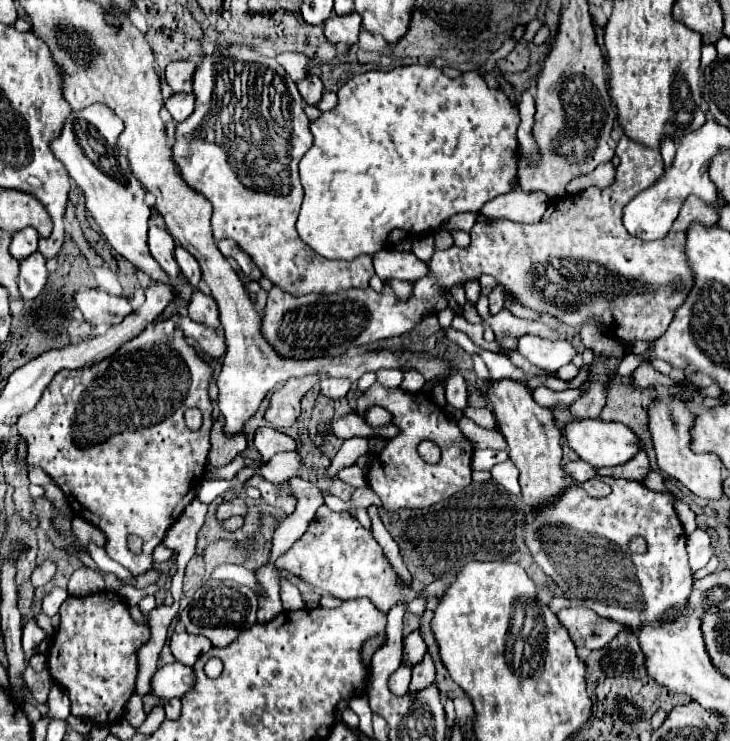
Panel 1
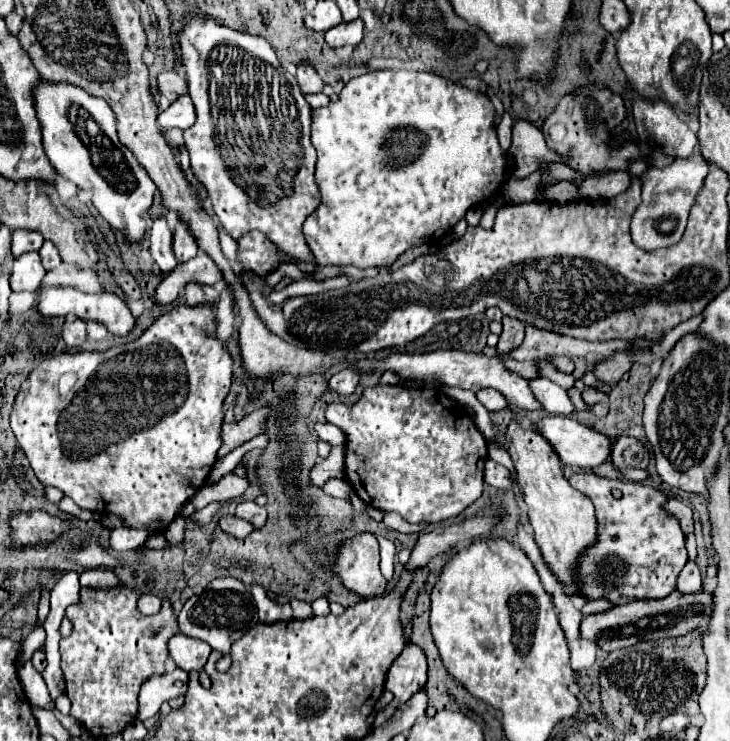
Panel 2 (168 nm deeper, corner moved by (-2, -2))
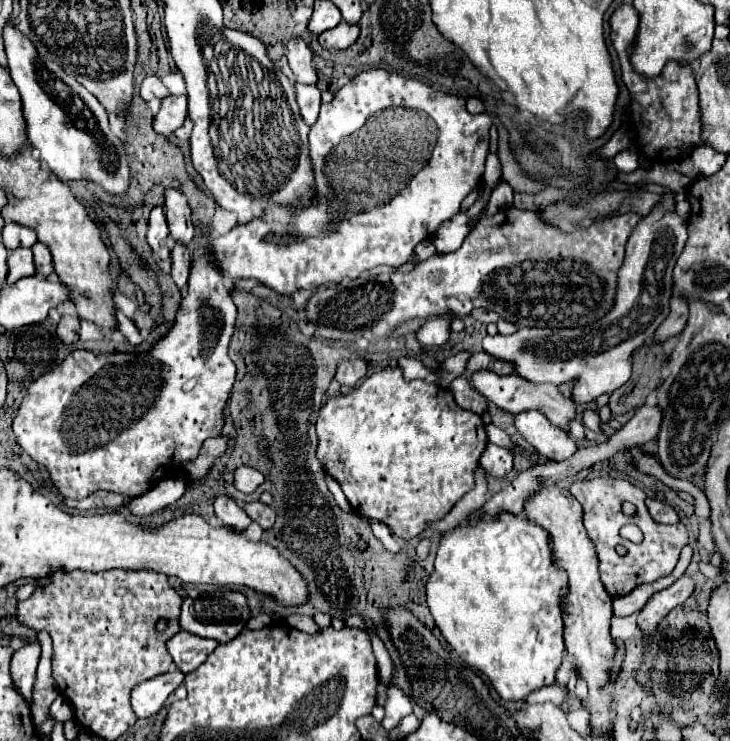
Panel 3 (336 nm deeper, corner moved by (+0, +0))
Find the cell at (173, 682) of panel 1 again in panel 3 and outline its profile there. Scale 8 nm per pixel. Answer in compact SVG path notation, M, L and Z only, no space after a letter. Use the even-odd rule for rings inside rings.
M171 670L155 678L149 678L143 684L137 684L131 692L131 706L137 718L149 718L157 714L163 708L167 696L183 684L183 678L185 678L183 672Z

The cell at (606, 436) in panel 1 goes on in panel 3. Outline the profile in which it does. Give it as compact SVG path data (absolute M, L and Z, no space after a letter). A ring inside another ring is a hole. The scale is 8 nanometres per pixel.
M537 410L521 412L515 418L515 426L521 432L521 436L549 460L561 462L571 458L579 450L575 440L567 436L567 432L561 426L549 424L549 420Z

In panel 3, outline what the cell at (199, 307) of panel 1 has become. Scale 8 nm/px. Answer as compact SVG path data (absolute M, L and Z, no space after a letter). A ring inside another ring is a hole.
M175 244L175 248L171 250L171 260L173 260L173 272L171 272L173 282L179 288L185 288L191 272L191 250L183 248L183 244Z

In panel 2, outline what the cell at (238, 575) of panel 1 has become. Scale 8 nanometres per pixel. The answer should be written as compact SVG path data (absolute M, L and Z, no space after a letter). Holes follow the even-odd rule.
M253 584L251 586L251 592L253 592L253 598L257 602L257 610L259 610L259 620L261 622L277 622L277 620L289 620L293 618L293 612L291 612L291 606L289 604L275 604L273 600L269 600L267 592Z

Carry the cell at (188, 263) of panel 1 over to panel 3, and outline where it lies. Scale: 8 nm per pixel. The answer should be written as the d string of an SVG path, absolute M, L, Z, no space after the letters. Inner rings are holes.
M165 188L165 214L169 224L171 240L183 246L189 246L195 236L195 226L191 222L191 208L187 198L173 188Z

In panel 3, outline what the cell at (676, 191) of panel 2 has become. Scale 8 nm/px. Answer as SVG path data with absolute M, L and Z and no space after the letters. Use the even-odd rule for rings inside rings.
M665 192L661 200L653 206L653 210L639 220L633 234L627 240L627 254L623 268L619 270L619 298L615 308L595 324L587 328L563 328L563 330L549 330L549 328L521 328L511 336L485 336L483 350L499 360L509 360L515 364L515 372L531 382L549 382L549 384L563 384L571 378L577 380L573 386L573 398L579 404L587 404L601 394L611 394L619 386L623 386L631 376L631 352L645 344L655 328L665 320L669 314L669 300L671 300L671 272L679 252L683 250L687 240L687 222L675 210L675 194Z

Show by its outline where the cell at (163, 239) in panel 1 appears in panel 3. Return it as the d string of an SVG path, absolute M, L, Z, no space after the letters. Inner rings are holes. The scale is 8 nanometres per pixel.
M161 206L153 208L149 214L149 232L147 232L147 242L151 246L151 252L161 258L167 260L169 258L169 230L167 230L167 222L165 222L165 212Z

